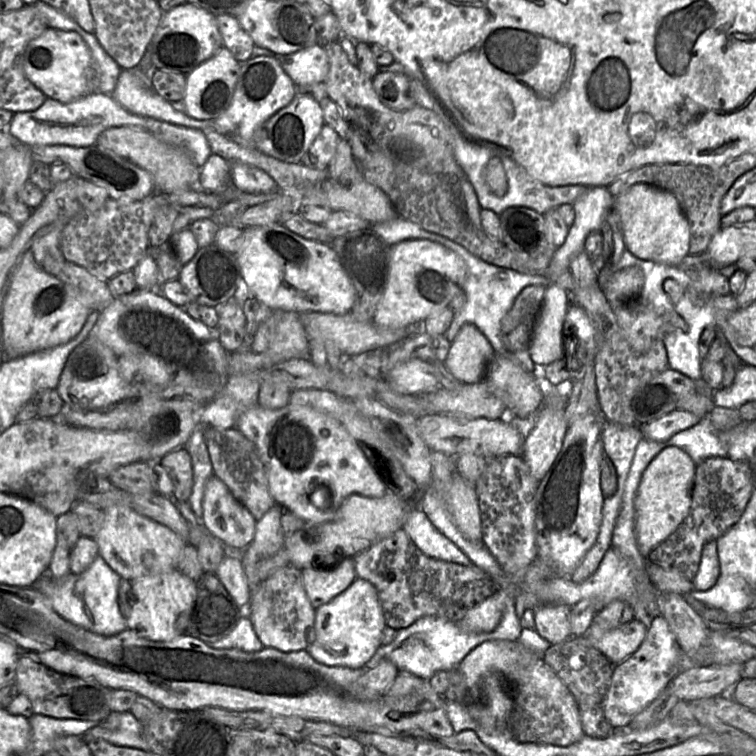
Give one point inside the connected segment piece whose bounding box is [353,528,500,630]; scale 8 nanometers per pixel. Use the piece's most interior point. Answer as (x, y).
(410, 585)

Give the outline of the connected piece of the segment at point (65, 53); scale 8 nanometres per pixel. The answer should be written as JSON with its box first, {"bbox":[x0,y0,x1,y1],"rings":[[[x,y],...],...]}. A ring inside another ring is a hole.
{"bbox":[24,28,96,103],"rings":[[[47,28],[33,39],[24,52],[26,77],[47,97],[63,103],[94,92],[96,72],[90,49],[83,38],[73,31]]]}

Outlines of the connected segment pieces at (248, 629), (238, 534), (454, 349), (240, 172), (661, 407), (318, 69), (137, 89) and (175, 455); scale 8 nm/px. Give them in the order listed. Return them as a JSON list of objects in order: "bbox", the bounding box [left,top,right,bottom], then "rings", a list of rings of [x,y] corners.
[{"bbox":[208,615,264,652],"rings":[[[240,615],[228,635],[208,645],[215,649],[237,649],[244,652],[257,652],[264,648],[254,632],[250,618],[245,615]]]},{"bbox":[201,475,257,550],"rings":[[[215,475],[205,484],[201,524],[223,545],[244,550],[252,542],[257,521]]]},{"bbox":[444,323,493,385],"rings":[[[466,323],[453,340],[444,366],[464,385],[475,384],[485,378],[493,357],[490,342],[475,325]]]},{"bbox":[231,162,279,193],"rings":[[[240,162],[231,164],[231,184],[243,193],[279,191],[276,182],[265,171]]]},{"bbox":[632,367,714,424],"rings":[[[670,367],[649,380],[634,396],[632,407],[637,422],[648,424],[676,410],[688,410],[701,417],[713,409],[714,403],[696,390],[695,380]]]},{"bbox":[276,43,329,86],"rings":[[[321,43],[291,54],[276,56],[296,86],[323,83],[328,75],[329,59]]]},{"bbox":[111,70,214,132],"rings":[[[129,70],[121,71],[111,95],[127,110],[140,116],[202,132],[208,128],[214,129],[213,121],[197,120],[174,109],[170,102],[158,95],[152,87],[145,87]]]},{"bbox":[160,447,193,502],"rings":[[[183,447],[172,450],[160,460],[173,483],[173,500],[187,502],[193,487],[192,459]]]}]

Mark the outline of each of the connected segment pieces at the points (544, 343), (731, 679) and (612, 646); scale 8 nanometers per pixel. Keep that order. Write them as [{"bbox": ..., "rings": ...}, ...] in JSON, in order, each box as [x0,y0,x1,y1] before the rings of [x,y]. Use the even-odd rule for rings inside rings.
[{"bbox":[529,284,568,366],"rings":[[[556,284],[545,288],[529,346],[535,364],[545,366],[561,357],[562,329],[568,306],[565,289]]]},{"bbox":[667,663,742,701],"rings":[[[732,663],[687,668],[669,683],[667,690],[684,701],[729,694],[731,688],[742,679],[742,665]]]},{"bbox":[570,619,648,664],"rings":[[[637,619],[631,620],[628,623],[625,623],[613,630],[606,632],[599,639],[590,639],[588,634],[584,634],[582,636],[573,636],[570,639],[581,638],[592,644],[595,648],[597,648],[600,652],[605,654],[613,663],[619,664],[626,660],[628,657],[633,655],[641,646],[641,644],[646,639],[648,632],[648,624],[639,621]]]}]

